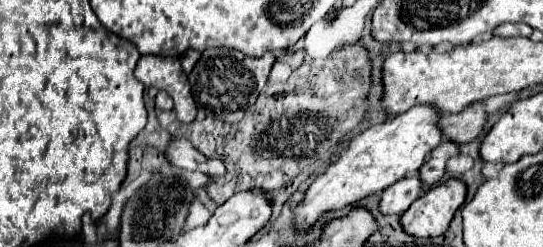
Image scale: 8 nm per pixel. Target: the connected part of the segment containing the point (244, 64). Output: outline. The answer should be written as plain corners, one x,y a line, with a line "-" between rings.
207,49
201,53
201,59
189,73
191,93
197,101
199,109
205,111
207,117
221,119
221,121
241,121
247,107
251,107
257,95
263,91
269,71
275,63
273,53
265,53
263,57
247,57
235,49

